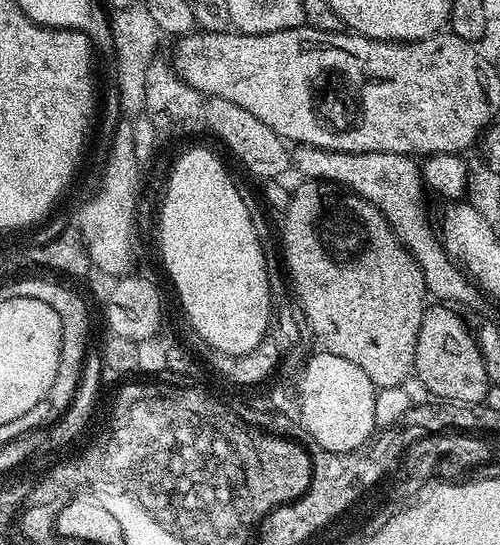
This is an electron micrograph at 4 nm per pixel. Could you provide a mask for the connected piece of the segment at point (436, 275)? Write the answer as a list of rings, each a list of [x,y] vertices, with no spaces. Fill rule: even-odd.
[[[299,145],[293,150],[292,165],[295,170],[299,169],[303,173],[303,178],[329,181],[331,185],[348,189],[351,193],[368,199],[368,203],[381,211],[399,243],[406,247],[421,267],[426,280],[426,291],[431,298],[442,303],[453,303],[455,306],[478,305],[484,301],[478,286],[447,255],[435,226],[433,229],[426,218],[428,190],[422,184],[422,166],[413,156],[404,153],[328,151],[311,145]]]

